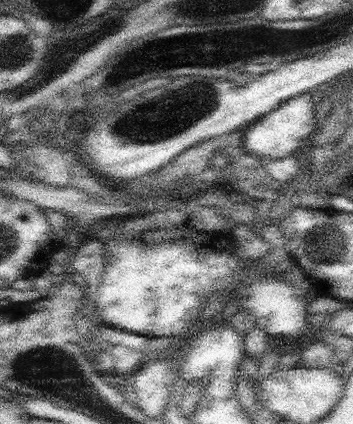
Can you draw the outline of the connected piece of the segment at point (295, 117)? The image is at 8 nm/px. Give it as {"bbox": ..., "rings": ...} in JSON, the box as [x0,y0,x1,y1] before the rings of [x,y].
{"bbox":[244,91,320,160],"rings":[[[307,91],[281,102],[275,110],[258,118],[257,122],[245,129],[244,146],[247,152],[260,158],[273,158],[273,160],[296,155],[295,152],[300,153],[305,141],[314,135],[320,125],[315,118],[317,111],[313,104],[315,102],[311,102],[311,92]]]}

